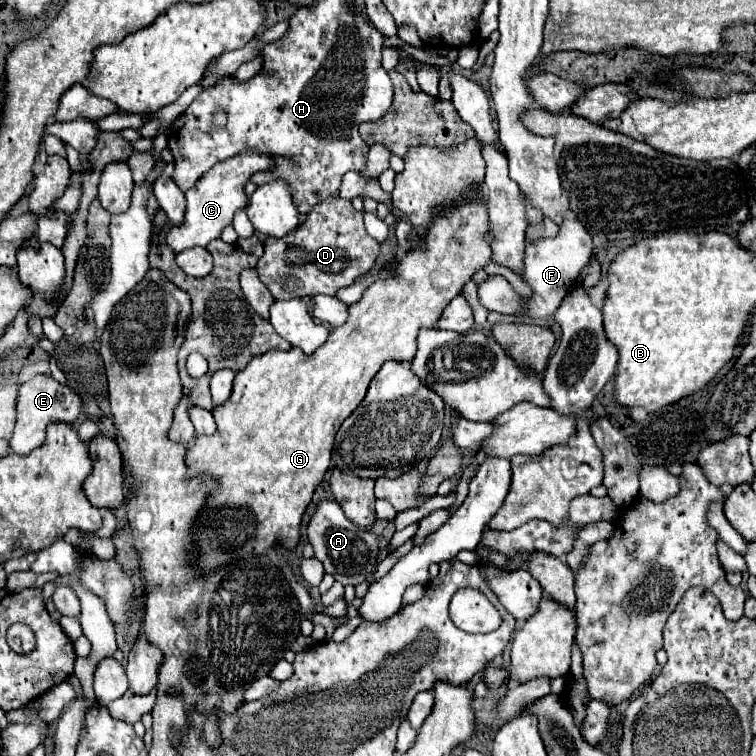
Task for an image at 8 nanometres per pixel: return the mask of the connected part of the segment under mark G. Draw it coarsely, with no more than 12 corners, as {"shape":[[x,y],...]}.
{"shape":[[442,204],[312,356],[236,372],[186,454],[200,566],[296,546],[340,424],[490,260]]}

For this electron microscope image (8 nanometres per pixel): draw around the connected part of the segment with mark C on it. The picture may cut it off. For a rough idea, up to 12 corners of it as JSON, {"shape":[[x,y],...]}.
{"shape":[[244,152],[210,168],[186,192],[182,224],[166,244],[174,252],[220,238],[244,184],[268,168],[268,156]]}

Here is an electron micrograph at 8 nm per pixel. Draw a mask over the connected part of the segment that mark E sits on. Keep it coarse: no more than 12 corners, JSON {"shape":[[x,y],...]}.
{"shape":[[52,376],[20,384],[10,454],[44,442],[50,422],[74,422],[80,396]]}

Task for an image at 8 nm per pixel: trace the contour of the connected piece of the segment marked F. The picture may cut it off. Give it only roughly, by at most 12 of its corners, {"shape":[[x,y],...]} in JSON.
{"shape":[[564,218],[556,236],[526,240],[522,296],[490,274],[478,298],[490,312],[550,318],[580,284],[592,236]]}

